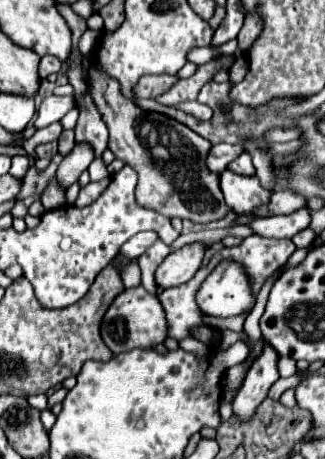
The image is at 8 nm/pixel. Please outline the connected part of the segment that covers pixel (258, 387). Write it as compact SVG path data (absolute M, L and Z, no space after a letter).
M262 340L262 352L254 360L252 368L246 374L244 386L240 388L238 396L234 398L236 416L246 420L262 404L262 400L268 394L268 388L280 378L278 360L280 360L280 356L274 354L274 350L270 350L270 344L266 340Z

